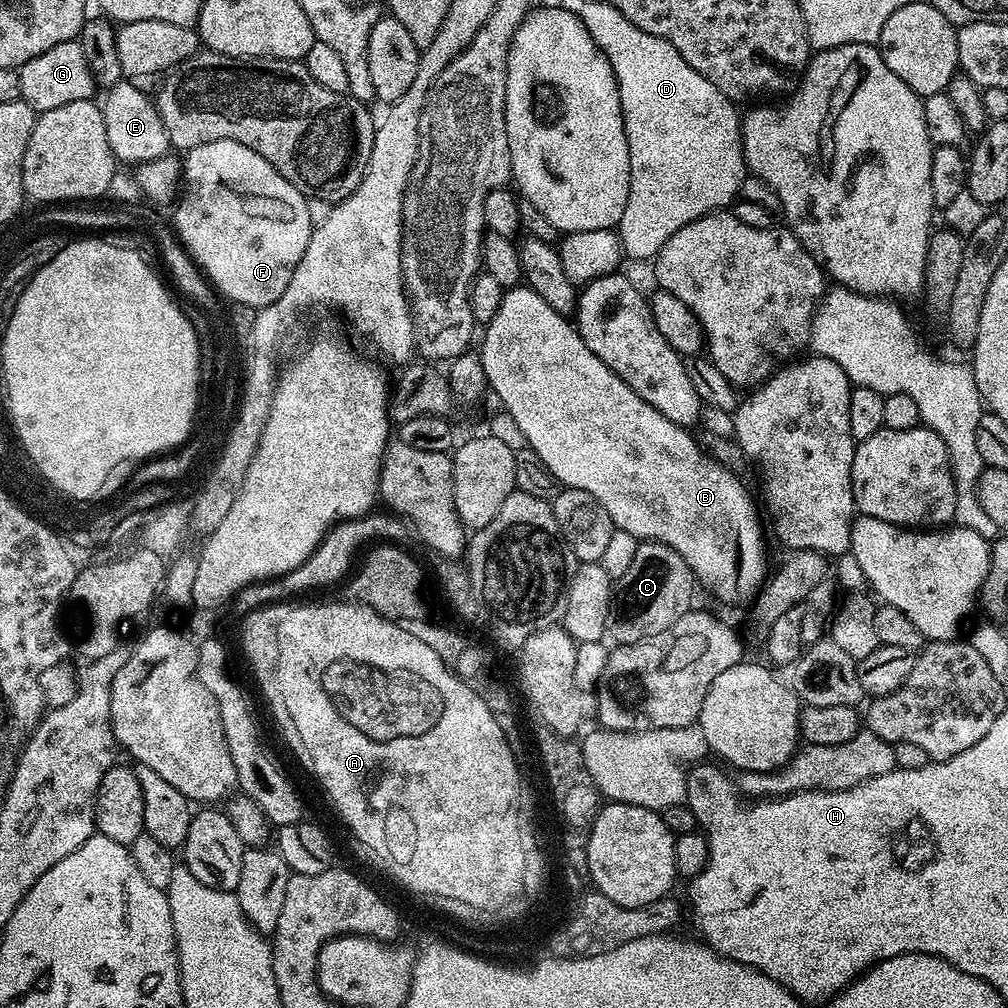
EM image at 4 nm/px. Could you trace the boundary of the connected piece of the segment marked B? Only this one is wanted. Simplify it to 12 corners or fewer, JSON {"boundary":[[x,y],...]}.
{"boundary":[[533,288],[478,345],[561,485],[724,600],[764,580],[746,489]]}

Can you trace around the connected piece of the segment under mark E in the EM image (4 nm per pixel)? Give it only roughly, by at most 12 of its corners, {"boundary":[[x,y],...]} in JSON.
{"boundary":[[121,80],[103,95],[117,161],[169,155],[151,95]]}

